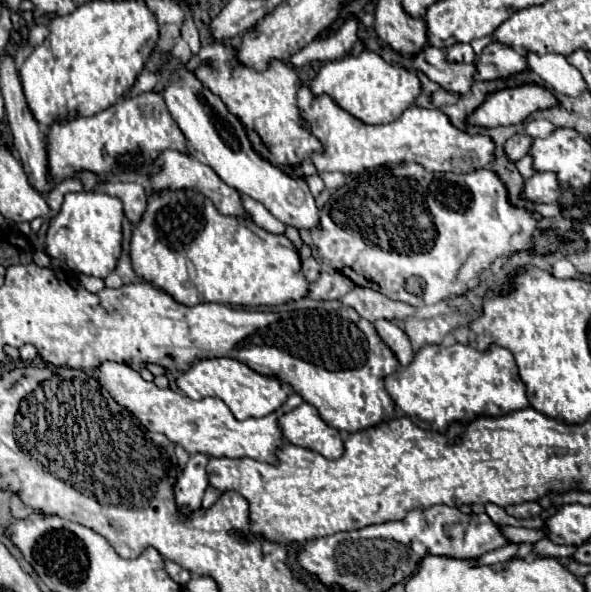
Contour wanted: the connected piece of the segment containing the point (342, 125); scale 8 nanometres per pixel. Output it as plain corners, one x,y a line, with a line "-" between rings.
301,84
297,92
297,104
301,116
311,134
315,134
323,144
323,154
313,154
313,164
319,172
345,172
355,174
367,168
377,168
385,164
417,162
429,172
473,172
477,168
489,166
493,160
495,144
487,136
469,136
457,130
449,118
439,110
427,110
411,106
403,116
389,124
365,124
353,118
349,112
341,110
333,98
327,94
315,96
309,84

